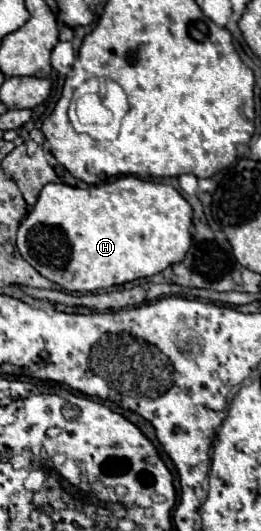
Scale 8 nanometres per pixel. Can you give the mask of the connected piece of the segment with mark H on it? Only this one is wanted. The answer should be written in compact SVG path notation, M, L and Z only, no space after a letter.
M119 176L85 190L69 184L47 184L35 208L19 226L17 250L41 276L61 288L69 292L95 292L159 274L171 264L181 262L191 248L191 224L193 208L171 184L149 182L137 176Z

